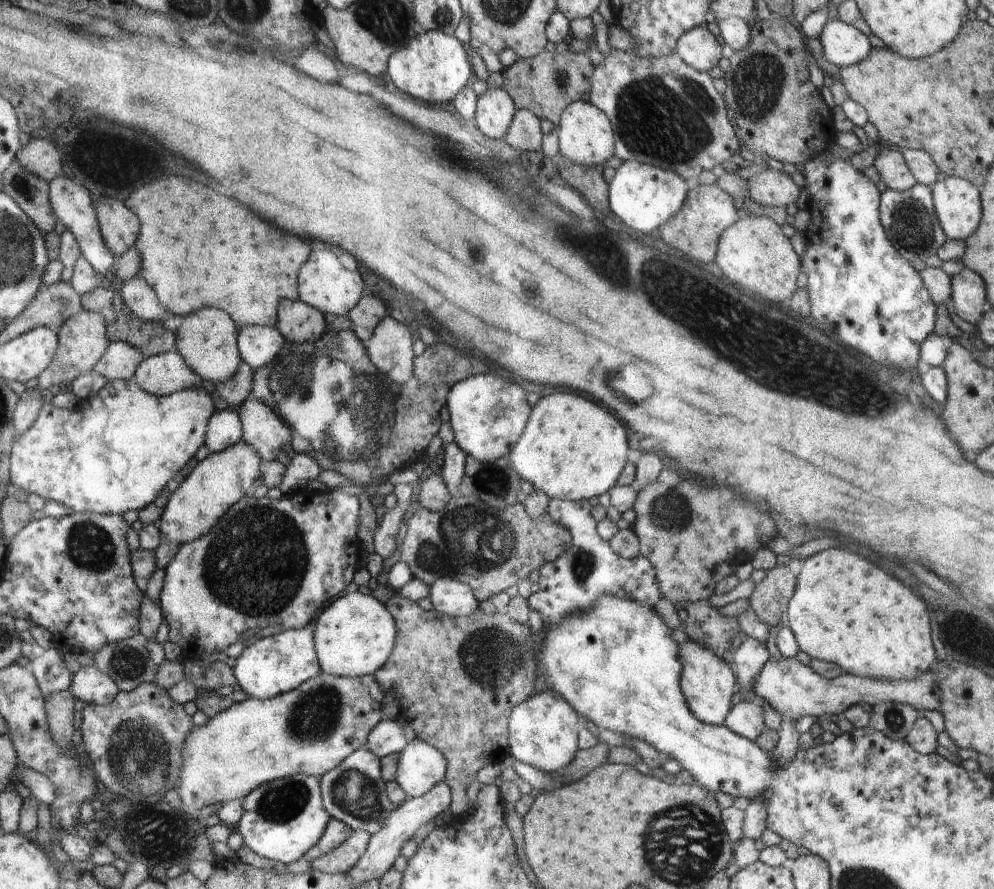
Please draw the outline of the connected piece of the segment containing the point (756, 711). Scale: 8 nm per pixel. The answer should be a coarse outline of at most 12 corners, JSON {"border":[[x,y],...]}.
{"border":[[740,701],[727,716],[726,727],[755,741],[764,730],[762,708]]}

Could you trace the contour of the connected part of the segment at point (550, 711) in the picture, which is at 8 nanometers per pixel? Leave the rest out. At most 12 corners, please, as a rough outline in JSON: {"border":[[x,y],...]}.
{"border":[[552,688],[510,713],[510,752],[557,773],[578,754],[578,714]]}

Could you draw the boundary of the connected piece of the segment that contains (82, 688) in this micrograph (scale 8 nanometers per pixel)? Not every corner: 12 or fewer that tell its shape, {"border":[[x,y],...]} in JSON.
{"border":[[98,665],[75,674],[71,691],[89,704],[112,704],[119,684]]}

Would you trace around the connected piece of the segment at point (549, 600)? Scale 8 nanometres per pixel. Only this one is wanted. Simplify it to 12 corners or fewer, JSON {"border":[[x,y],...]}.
{"border":[[549,499],[570,548],[540,568],[527,598],[548,627],[603,596],[654,608],[655,567],[620,557],[590,502]]}

